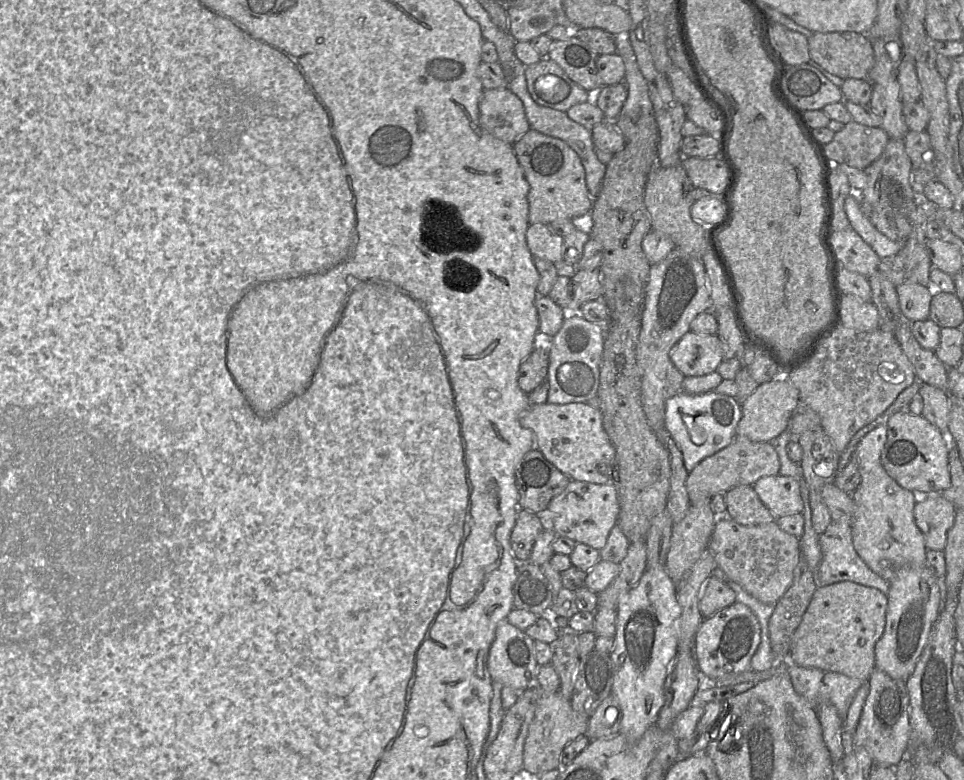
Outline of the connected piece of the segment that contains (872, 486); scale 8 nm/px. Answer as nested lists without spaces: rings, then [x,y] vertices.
[[[880,424],[864,435],[857,444],[856,454],[861,482],[851,493],[855,512],[850,525],[853,545],[858,555],[872,571],[889,582],[894,577],[895,571],[902,566],[927,567],[927,558],[924,536],[914,518],[915,495],[895,481],[881,463],[881,453],[887,440],[887,432],[887,424]]]

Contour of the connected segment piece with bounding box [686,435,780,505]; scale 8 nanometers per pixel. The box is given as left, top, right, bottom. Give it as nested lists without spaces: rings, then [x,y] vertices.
[[[735,435],[728,446],[700,461],[688,473],[686,488],[690,505],[711,499],[736,486],[752,486],[761,477],[779,474],[779,469],[779,456],[770,442],[753,442],[745,436]]]

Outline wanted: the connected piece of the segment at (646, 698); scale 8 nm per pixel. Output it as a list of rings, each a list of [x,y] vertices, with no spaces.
[[[647,568],[638,584],[620,596],[617,606],[616,635],[611,652],[613,683],[611,694],[622,710],[620,733],[629,741],[639,740],[645,731],[656,724],[664,705],[664,683],[674,663],[682,609],[677,600],[677,588],[664,568]]]

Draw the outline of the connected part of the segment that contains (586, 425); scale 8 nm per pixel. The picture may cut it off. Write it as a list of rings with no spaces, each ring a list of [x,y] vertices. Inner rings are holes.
[[[588,403],[530,405],[520,423],[534,434],[534,446],[571,480],[594,484],[611,483],[616,450],[603,427],[600,409]]]

